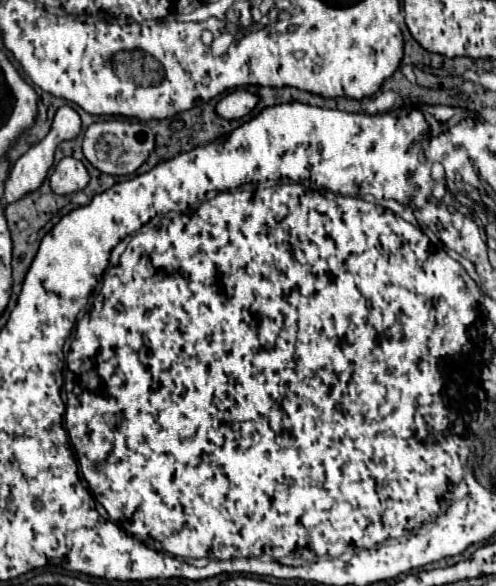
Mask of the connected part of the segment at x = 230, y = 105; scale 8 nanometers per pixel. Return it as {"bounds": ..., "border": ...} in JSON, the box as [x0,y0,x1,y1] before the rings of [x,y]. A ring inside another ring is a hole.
{"bounds":[217,90,259,120],"border":[[[235,90],[217,102],[217,114],[225,120],[239,120],[247,116],[259,102],[259,96],[249,90]]]}

